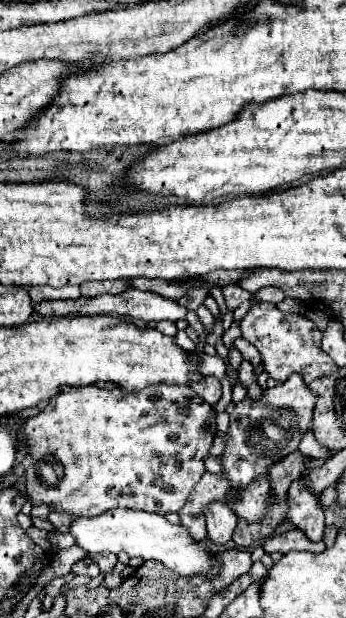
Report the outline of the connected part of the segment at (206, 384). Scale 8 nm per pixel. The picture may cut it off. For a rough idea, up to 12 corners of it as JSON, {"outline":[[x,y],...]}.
{"outline":[[213,375],[189,383],[209,405],[221,399],[221,383]]}

